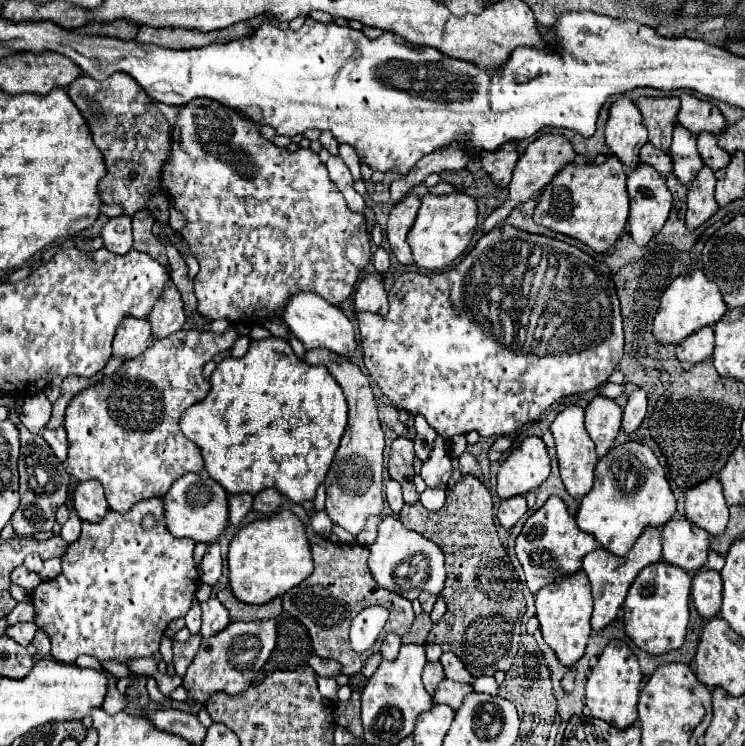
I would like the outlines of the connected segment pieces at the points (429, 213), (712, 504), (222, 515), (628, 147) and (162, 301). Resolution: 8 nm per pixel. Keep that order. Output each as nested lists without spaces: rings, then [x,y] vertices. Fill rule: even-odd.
[[[426,194],[418,210],[418,218],[408,234],[410,248],[414,252],[414,264],[426,270],[440,270],[452,264],[470,244],[478,224],[478,206],[476,200],[466,194],[448,194],[434,196]]]
[[[712,476],[712,480],[686,492],[686,518],[710,536],[720,536],[726,530],[728,506],[718,478]]]
[[[184,474],[172,484],[172,488],[162,500],[166,528],[176,538],[190,538],[194,542],[212,544],[214,540],[218,540],[218,536],[228,524],[228,494],[210,476]]]
[[[620,96],[612,108],[606,124],[606,144],[610,152],[628,168],[640,164],[638,152],[648,142],[648,132],[642,124],[640,110],[626,96]]]
[[[172,282],[164,286],[162,296],[154,304],[154,308],[148,314],[148,320],[152,324],[152,336],[164,338],[170,336],[176,330],[182,330],[182,324],[186,322],[184,310],[182,310],[182,298],[180,292]]]

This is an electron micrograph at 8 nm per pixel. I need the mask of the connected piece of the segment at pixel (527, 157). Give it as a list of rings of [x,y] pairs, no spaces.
[[[544,134],[544,136],[536,138],[534,142],[530,142],[528,148],[526,148],[526,152],[520,156],[520,160],[518,160],[518,164],[514,168],[508,200],[486,218],[484,232],[490,232],[492,228],[500,226],[518,204],[530,200],[534,194],[540,194],[544,190],[544,186],[564,168],[564,164],[572,164],[572,162],[576,162],[576,152],[574,152],[572,144],[564,136],[560,136],[560,134]]]

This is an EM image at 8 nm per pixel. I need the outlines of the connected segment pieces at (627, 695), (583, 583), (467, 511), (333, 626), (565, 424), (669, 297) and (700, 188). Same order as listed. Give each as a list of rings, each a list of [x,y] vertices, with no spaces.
[[[610,640],[604,652],[598,658],[598,664],[592,668],[592,674],[586,682],[586,708],[588,714],[612,724],[618,730],[632,726],[638,720],[638,694],[640,694],[642,672],[632,650],[622,640]]]
[[[582,570],[572,576],[564,576],[536,592],[536,618],[540,622],[544,642],[554,650],[554,654],[564,666],[574,666],[584,656],[592,632],[590,614],[592,614],[592,594],[588,576],[584,576]]]
[[[472,474],[462,476],[452,488],[446,490],[446,504],[436,510],[430,512],[426,510],[422,504],[406,504],[400,512],[400,522],[404,522],[404,526],[408,530],[416,530],[422,536],[430,538],[434,544],[440,546],[440,550],[444,552],[444,566],[446,566],[446,582],[444,588],[440,592],[442,600],[446,602],[446,614],[442,616],[440,622],[436,622],[428,634],[428,642],[440,644],[440,648],[444,652],[454,652],[464,666],[468,668],[468,672],[478,678],[478,676],[494,676],[494,672],[502,670],[510,670],[512,660],[518,652],[520,646],[520,624],[522,624],[522,616],[526,612],[526,602],[524,602],[524,594],[522,594],[522,582],[518,580],[518,574],[508,558],[508,554],[502,548],[502,542],[496,534],[496,526],[494,526],[494,514],[492,514],[492,496],[488,492],[488,488]]]
[[[308,530],[308,542],[312,548],[312,558],[314,558],[314,572],[312,576],[308,576],[300,586],[294,586],[288,590],[288,594],[284,594],[284,610],[298,618],[312,640],[312,648],[314,654],[320,658],[328,658],[328,660],[336,660],[342,664],[342,674],[352,676],[358,674],[366,662],[366,658],[372,652],[378,652],[378,644],[372,646],[366,652],[354,652],[348,640],[348,630],[350,630],[350,622],[352,618],[366,606],[370,604],[378,604],[388,608],[390,616],[386,622],[384,632],[394,632],[394,634],[406,634],[412,626],[414,620],[414,612],[412,612],[412,604],[410,600],[404,600],[402,596],[388,592],[384,588],[380,588],[376,584],[376,580],[372,580],[372,574],[368,572],[366,560],[368,560],[368,548],[366,546],[352,546],[352,544],[332,544],[328,538],[318,536],[314,530]]]
[[[568,406],[564,412],[560,412],[556,416],[556,420],[550,426],[550,432],[554,434],[554,440],[556,440],[556,452],[558,452],[562,482],[564,482],[568,494],[572,498],[580,500],[580,498],[584,498],[586,492],[592,490],[594,468],[596,468],[596,462],[598,462],[594,444],[592,444],[588,432],[584,428],[584,410],[578,408],[578,406]]]
[[[694,270],[686,276],[676,278],[664,292],[658,314],[654,316],[654,336],[662,344],[676,344],[688,338],[692,332],[696,332],[702,326],[714,326],[726,312],[728,312],[728,306],[722,300],[718,284],[708,280],[704,272]]]
[[[702,168],[696,176],[696,180],[690,184],[688,190],[688,212],[686,212],[686,228],[694,230],[698,226],[702,226],[706,220],[710,220],[716,210],[718,204],[714,200],[714,172],[710,168]]]

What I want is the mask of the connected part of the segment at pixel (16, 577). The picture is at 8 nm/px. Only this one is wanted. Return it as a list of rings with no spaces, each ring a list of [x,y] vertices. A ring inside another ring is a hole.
[[[18,566],[18,568],[12,572],[10,578],[12,578],[14,584],[26,588],[28,592],[32,592],[32,590],[42,582],[42,578],[40,578],[36,572],[30,572],[30,570],[24,568],[24,566]]]

